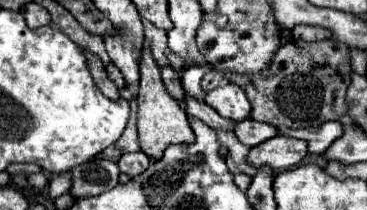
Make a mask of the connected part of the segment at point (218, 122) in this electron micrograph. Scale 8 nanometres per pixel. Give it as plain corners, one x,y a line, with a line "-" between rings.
186,94
186,112
188,112
188,116
190,118
198,118
198,120
202,120
204,124
208,124
210,128
214,128
214,130
234,130
234,126
236,126
236,122
232,122
232,120
226,120
226,118
222,118
212,106
208,106
206,102
200,102
200,100
196,100
194,96
188,96

